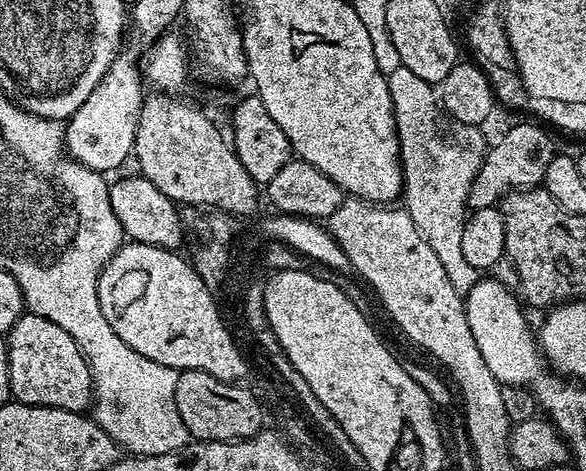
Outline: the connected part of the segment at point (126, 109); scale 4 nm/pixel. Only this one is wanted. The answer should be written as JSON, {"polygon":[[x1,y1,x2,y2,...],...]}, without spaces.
{"polygon":[[121,51,98,86,90,90,90,98,86,98,86,102,82,102,82,106,78,106,76,113,66,121,63,134,69,157,101,174,122,167,133,155,132,147,138,134,138,118,142,114,145,95,146,80,141,65,140,68,136,65,134,53]]}

